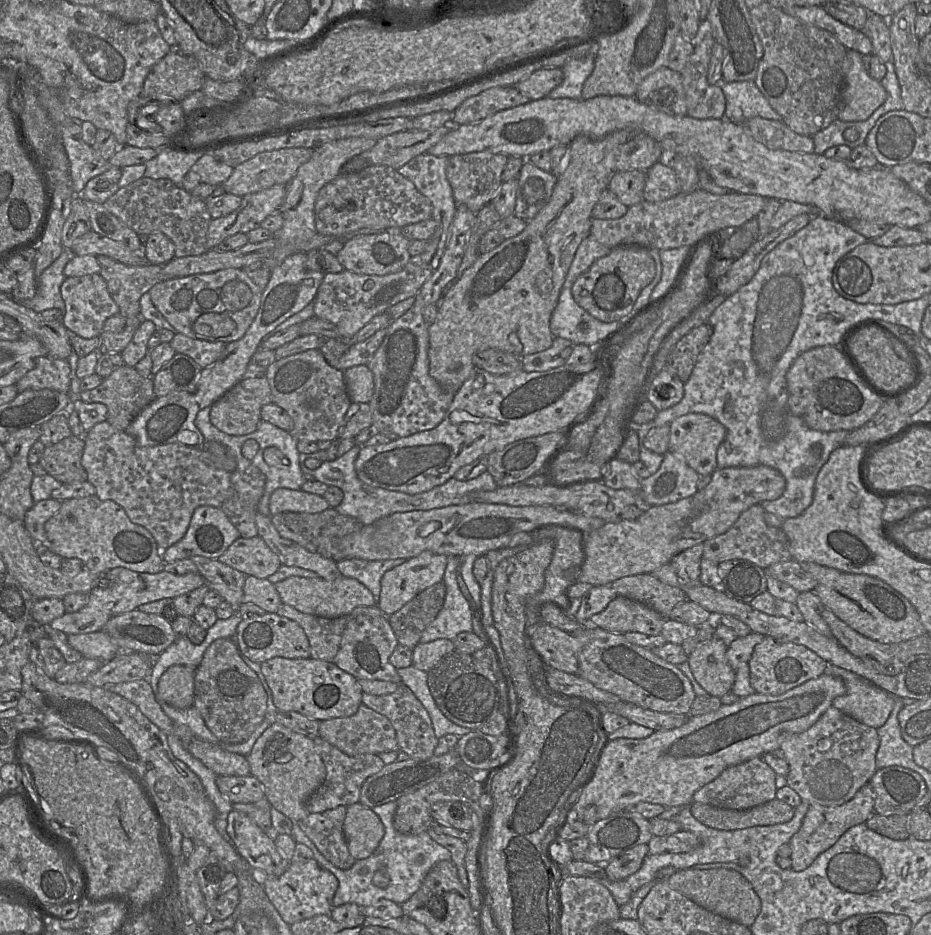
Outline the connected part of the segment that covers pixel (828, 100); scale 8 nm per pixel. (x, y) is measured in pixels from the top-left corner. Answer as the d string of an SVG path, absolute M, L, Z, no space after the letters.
M762 2L761 4L750 8L749 12L757 35L763 46L763 56L759 61L756 78L754 80L758 89L768 100L772 108L781 115L782 121L785 123L785 125L800 135L813 136L817 132L828 127L834 120L838 119L838 114L841 108L841 93L844 86L842 64L846 56L847 48L843 46L831 33L813 25L804 23L784 13L783 10L773 7L768 2Z

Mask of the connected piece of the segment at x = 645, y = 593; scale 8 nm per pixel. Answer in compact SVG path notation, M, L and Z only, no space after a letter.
M651 573L626 576L611 586L617 595L640 602L666 618L676 605L687 599L682 590L661 582Z

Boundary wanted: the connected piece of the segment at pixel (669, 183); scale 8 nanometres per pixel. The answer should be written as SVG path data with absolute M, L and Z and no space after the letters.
M661 161L646 171L643 198L648 202L660 202L681 193L681 184L675 171Z

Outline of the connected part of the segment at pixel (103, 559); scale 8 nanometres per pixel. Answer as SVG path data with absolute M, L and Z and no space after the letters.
M96 495L87 496L84 498L73 498L68 499L62 502L62 506L59 511L53 515L46 523L45 523L45 532L46 532L46 546L53 553L61 556L62 558L78 558L84 564L84 569L88 569L93 573L106 573L109 570L117 567L124 567L136 572L145 572L145 573L158 573L164 570L164 559L163 553L159 550L156 540L153 535L143 526L139 524L133 523L122 506L117 504L113 500L102 501Z

